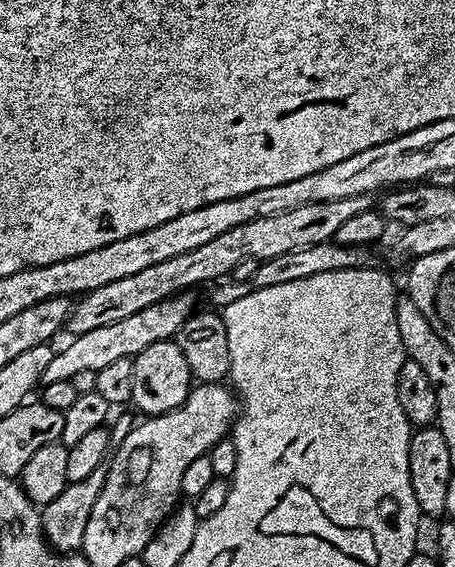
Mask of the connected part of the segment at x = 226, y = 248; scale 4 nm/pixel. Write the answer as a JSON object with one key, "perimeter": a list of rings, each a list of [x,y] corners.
{"perimeter":[[[321,204],[293,210],[280,216],[249,222],[237,230],[229,230],[229,234],[221,234],[221,238],[200,246],[198,250],[188,250],[186,254],[176,254],[174,258],[153,262],[153,266],[145,266],[145,270],[133,270],[117,278],[89,284],[76,295],[79,297],[68,308],[62,309],[53,333],[54,339],[59,339],[60,345],[73,342],[93,330],[98,330],[100,326],[117,322],[121,318],[129,318],[129,314],[137,314],[137,310],[145,310],[145,306],[161,302],[165,294],[173,294],[173,290],[181,290],[181,286],[203,280],[214,281],[214,276],[219,276],[222,272],[231,274],[235,268],[241,266],[241,262],[249,262],[250,259],[266,262],[281,258],[281,254],[301,250],[304,246],[328,243],[333,229],[340,225],[344,215],[345,208],[342,204]]]}

